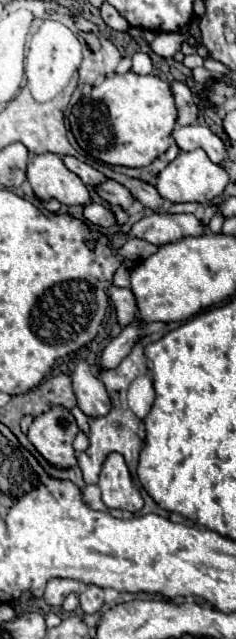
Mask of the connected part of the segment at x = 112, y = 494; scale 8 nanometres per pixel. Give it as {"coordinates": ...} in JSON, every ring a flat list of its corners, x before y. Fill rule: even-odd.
{"coordinates":[[117,452,107,456,97,486,101,488,101,500,107,508,119,508,127,512,139,512,143,508,141,492,133,484,123,456]]}

